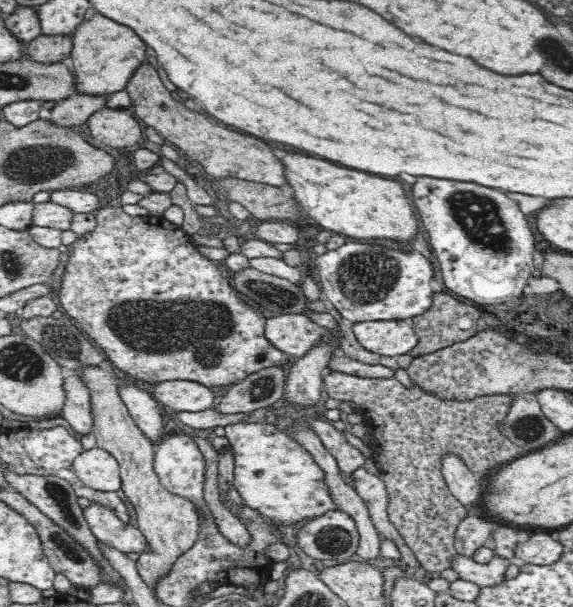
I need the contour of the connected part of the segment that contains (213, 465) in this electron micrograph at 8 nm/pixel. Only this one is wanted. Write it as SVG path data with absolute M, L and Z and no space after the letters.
M189 431L189 434L197 442L200 453L202 453L206 462L206 482L203 490L203 499L207 505L208 512L212 514L212 519L214 519L218 531L224 535L224 538L228 539L234 546L247 547L251 543L250 531L220 501L220 492L218 491L220 457L212 447L212 444L208 443L209 433L201 434L198 431Z

